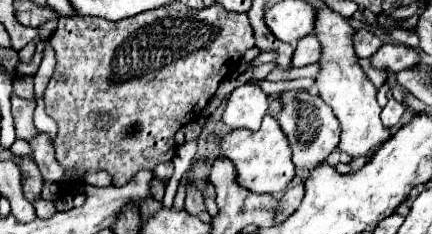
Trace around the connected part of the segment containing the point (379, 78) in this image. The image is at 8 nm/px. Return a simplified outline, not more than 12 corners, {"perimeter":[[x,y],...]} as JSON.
{"perimeter":[[360,58],[359,64],[380,90],[388,72],[376,70],[369,58]]}

